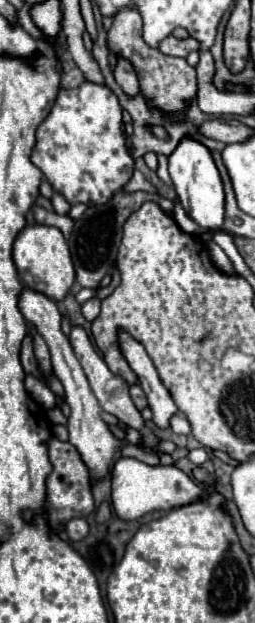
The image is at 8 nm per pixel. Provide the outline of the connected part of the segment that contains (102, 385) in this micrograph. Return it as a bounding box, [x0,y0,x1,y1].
[69,325,159,447]

